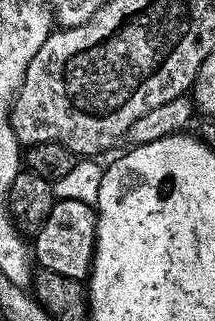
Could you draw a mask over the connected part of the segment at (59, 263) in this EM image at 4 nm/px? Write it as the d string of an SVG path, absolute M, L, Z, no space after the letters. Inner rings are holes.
M57 199L50 209L50 217L35 232L34 259L43 270L62 273L62 277L87 280L92 273L92 258L96 252L95 206L86 201Z

